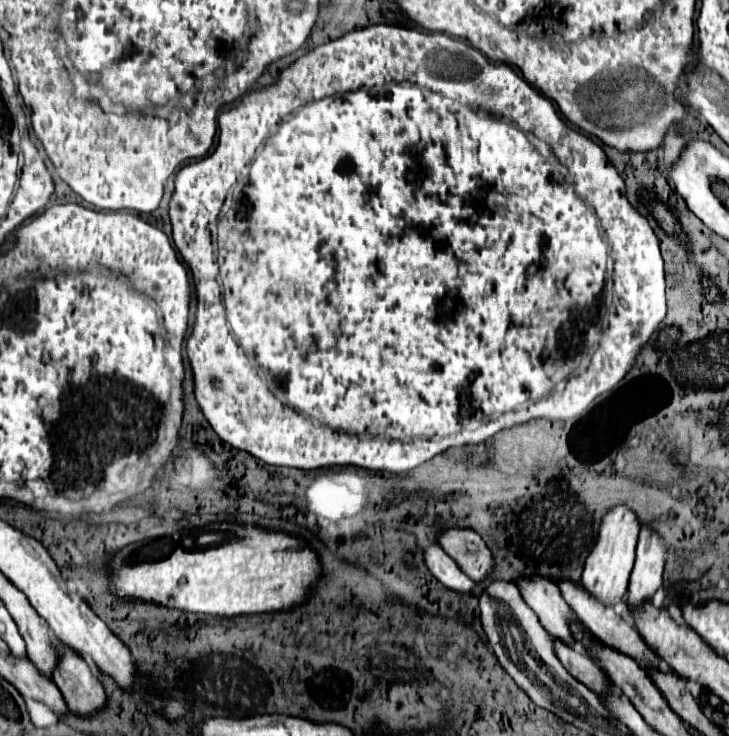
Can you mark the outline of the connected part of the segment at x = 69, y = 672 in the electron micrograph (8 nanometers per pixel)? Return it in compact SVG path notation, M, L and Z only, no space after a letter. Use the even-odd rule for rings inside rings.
M55 640L55 650L59 654L59 660L53 670L53 682L61 690L69 710L77 714L91 714L97 708L103 708L103 686L93 676L87 662L61 640Z

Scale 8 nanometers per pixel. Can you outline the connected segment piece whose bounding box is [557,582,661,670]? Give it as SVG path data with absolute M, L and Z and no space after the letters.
M559 582L557 586L559 586L563 598L565 598L567 602L571 602L571 606L573 606L575 614L579 616L579 620L597 636L599 642L603 642L605 646L609 646L609 648L613 648L613 650L625 654L625 656L631 656L633 660L637 660L641 666L645 666L645 668L649 668L649 670L657 670L657 668L659 668L661 658L659 658L659 656L647 646L647 642L641 638L641 634L637 632L635 622L629 618L627 610L625 610L623 614L619 614L617 608L613 608L613 610L601 610L601 606L593 606L593 602L589 602L589 598L585 598L585 590L581 590L581 586L571 584L571 582Z

